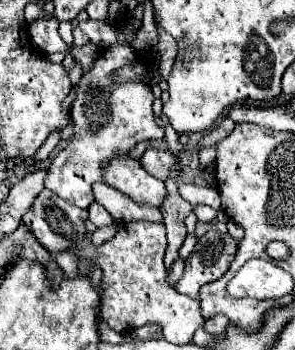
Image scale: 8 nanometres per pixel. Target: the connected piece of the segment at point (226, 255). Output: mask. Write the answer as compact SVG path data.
M207 231L185 261L185 273L175 289L183 295L199 299L199 287L219 279L235 257L237 241L229 233Z

